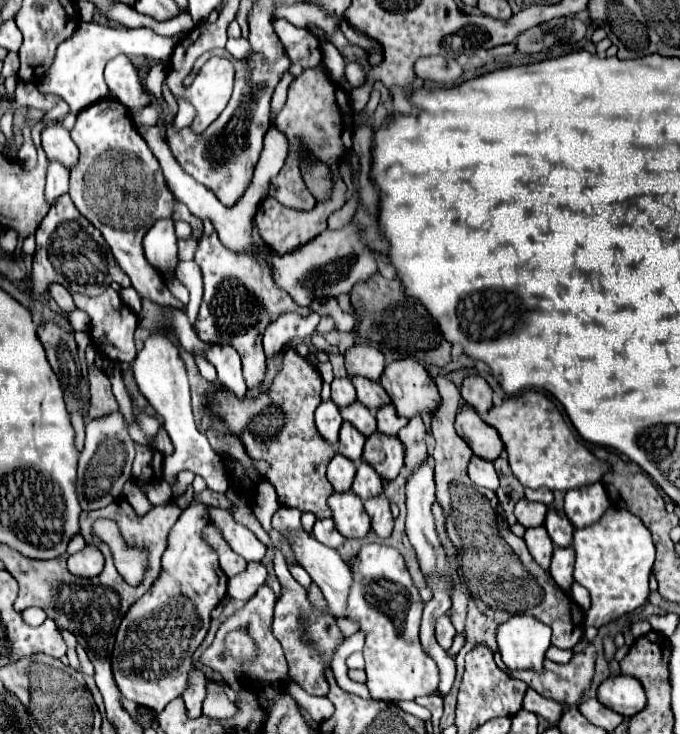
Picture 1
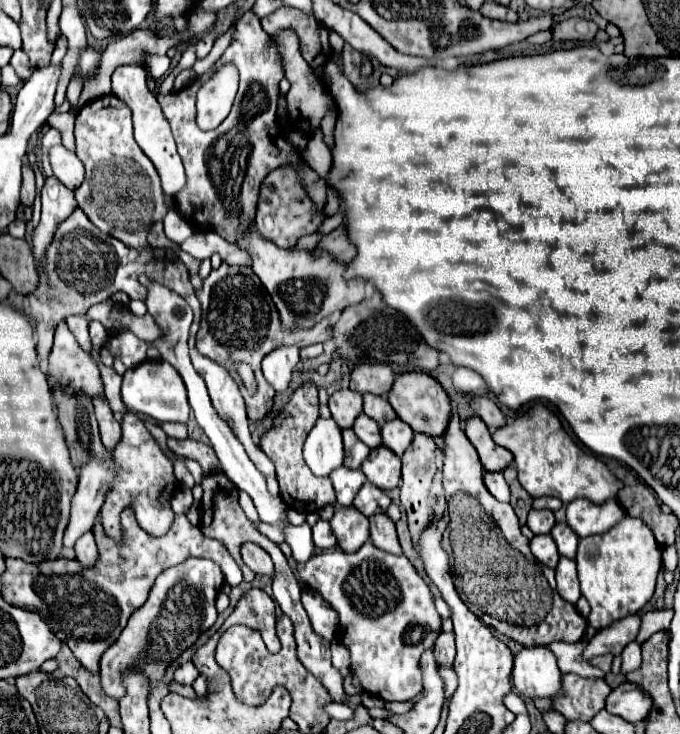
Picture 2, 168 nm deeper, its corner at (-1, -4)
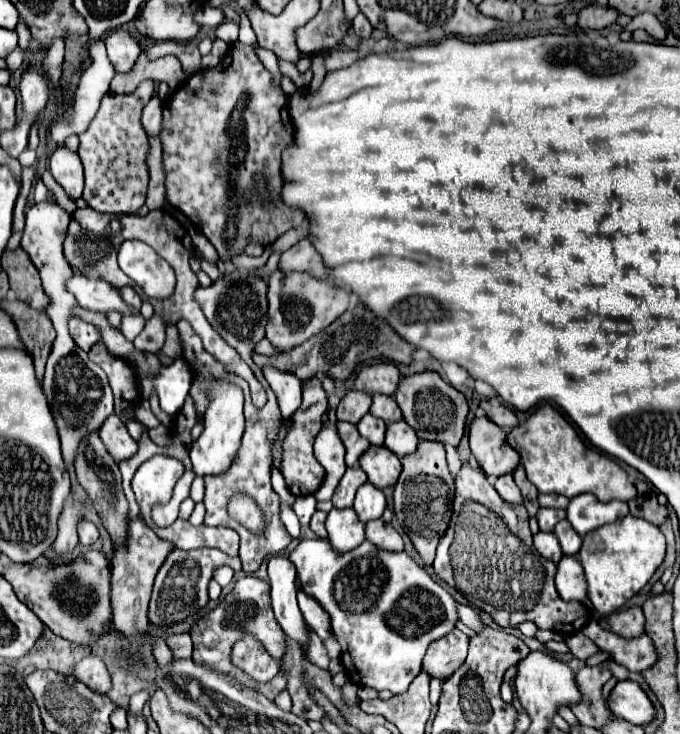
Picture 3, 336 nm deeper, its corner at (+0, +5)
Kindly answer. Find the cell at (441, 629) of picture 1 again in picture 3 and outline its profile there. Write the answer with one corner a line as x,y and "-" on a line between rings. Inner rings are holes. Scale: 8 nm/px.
452,629
446,637
430,643
430,649
424,657
424,671
430,677
448,679
466,659
468,653
468,635
458,629

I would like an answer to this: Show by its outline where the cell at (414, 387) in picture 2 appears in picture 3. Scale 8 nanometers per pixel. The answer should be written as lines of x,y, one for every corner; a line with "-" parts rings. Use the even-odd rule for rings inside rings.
424,371
424,373
414,373
408,377
402,377
398,383
398,389
394,393
394,399
398,407
402,409
402,415
406,423
414,427
420,439
428,441
438,441
438,443
448,443
448,445
458,445
462,435
464,435
464,425
466,425
466,415
468,415
468,403
466,397
456,391
452,385
448,385
438,373
434,371

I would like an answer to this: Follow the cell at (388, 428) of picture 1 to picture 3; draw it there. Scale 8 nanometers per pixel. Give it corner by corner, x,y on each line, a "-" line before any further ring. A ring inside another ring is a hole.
394,421
394,423
388,423
386,425
386,441
384,445
394,451
396,455
404,457
412,451
416,451
416,445
418,445
418,435
414,433
414,429
404,421

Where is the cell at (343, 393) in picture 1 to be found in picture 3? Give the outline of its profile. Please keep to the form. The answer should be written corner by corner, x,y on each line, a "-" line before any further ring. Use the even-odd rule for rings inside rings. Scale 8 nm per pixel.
348,391
340,405
338,405
338,421
348,421
348,423
358,423
368,411
370,411
370,405
372,405
372,397
368,393
362,393
362,391

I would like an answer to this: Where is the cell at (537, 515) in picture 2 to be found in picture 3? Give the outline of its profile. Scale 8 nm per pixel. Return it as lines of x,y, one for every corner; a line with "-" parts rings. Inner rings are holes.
550,507
548,509
538,509
536,519
538,519
538,525
540,525
542,531
552,531
554,525
560,521
558,511
556,509
550,509

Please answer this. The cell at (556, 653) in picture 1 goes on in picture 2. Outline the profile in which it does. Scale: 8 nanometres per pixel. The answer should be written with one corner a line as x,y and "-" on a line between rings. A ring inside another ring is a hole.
553,642
553,644
547,644
545,648
549,648
555,654
557,664
559,664
563,674
575,672
575,674
585,676
585,678
605,678
603,670
599,670
599,668
591,666
589,662
581,660
581,652
585,648
585,642
575,642
575,644

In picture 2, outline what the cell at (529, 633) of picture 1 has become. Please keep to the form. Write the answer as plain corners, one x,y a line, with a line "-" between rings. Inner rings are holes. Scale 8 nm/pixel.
531,646
523,648
515,656
513,666
513,684
515,688
535,700
535,698
557,698
563,694
561,686
561,670
557,666
557,660
545,646

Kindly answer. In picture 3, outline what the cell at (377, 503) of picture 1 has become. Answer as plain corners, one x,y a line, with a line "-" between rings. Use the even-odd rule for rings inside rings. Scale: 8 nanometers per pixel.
374,519
374,521
366,523
366,539
372,541
380,549
388,549
388,551
404,549
404,541
402,541
400,533
382,519

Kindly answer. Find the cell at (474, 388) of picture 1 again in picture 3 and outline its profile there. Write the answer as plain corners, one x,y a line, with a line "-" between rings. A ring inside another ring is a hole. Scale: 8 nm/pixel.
482,399
480,407
486,411
486,417
490,421
494,421
496,425
500,425
504,429
512,429
512,427
518,425
518,419
516,419
514,411
510,407
506,407
506,405
494,401
494,399

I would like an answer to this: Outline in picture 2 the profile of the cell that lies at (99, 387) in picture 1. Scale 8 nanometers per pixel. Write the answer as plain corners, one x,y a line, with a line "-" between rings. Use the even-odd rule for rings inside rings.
95,398
93,406
95,406
95,418
99,424
99,434
101,434
103,446
109,448
109,452
111,452
111,450
115,450
115,446
121,440
121,424
113,418
107,398

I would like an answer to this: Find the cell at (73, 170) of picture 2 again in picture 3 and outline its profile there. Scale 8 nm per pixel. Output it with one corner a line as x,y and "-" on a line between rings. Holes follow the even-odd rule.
58,147
50,157
50,171
54,179
64,187
70,199
78,199
84,189
84,173
78,153

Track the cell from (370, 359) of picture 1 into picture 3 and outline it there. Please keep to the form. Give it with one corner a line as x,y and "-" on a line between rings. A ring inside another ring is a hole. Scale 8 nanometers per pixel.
390,363
366,365
358,371
354,379
354,389
360,389
368,395
374,395
374,393
394,395
398,381
400,381
400,371
396,365
390,365

